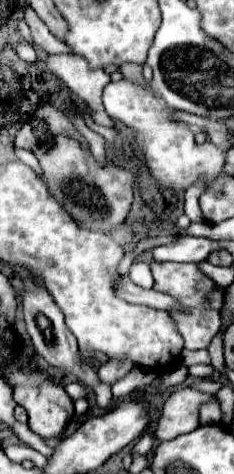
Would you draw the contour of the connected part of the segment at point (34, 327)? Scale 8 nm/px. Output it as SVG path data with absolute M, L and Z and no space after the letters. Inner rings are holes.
M27 287L25 293L23 293L23 315L25 315L25 323L27 323L27 331L33 339L33 345L35 345L35 351L53 367L57 369L63 369L63 371L69 371L71 375L75 375L85 387L89 387L93 393L95 393L95 399L97 399L97 405L101 409L109 409L113 405L113 395L111 395L111 385L105 385L105 383L99 383L99 375L97 375L97 369L83 361L81 355L79 355L79 347L77 347L77 339L75 335L67 329L65 321L63 321L63 313L61 309L53 303L53 297L45 291L45 289L35 289L35 287Z

